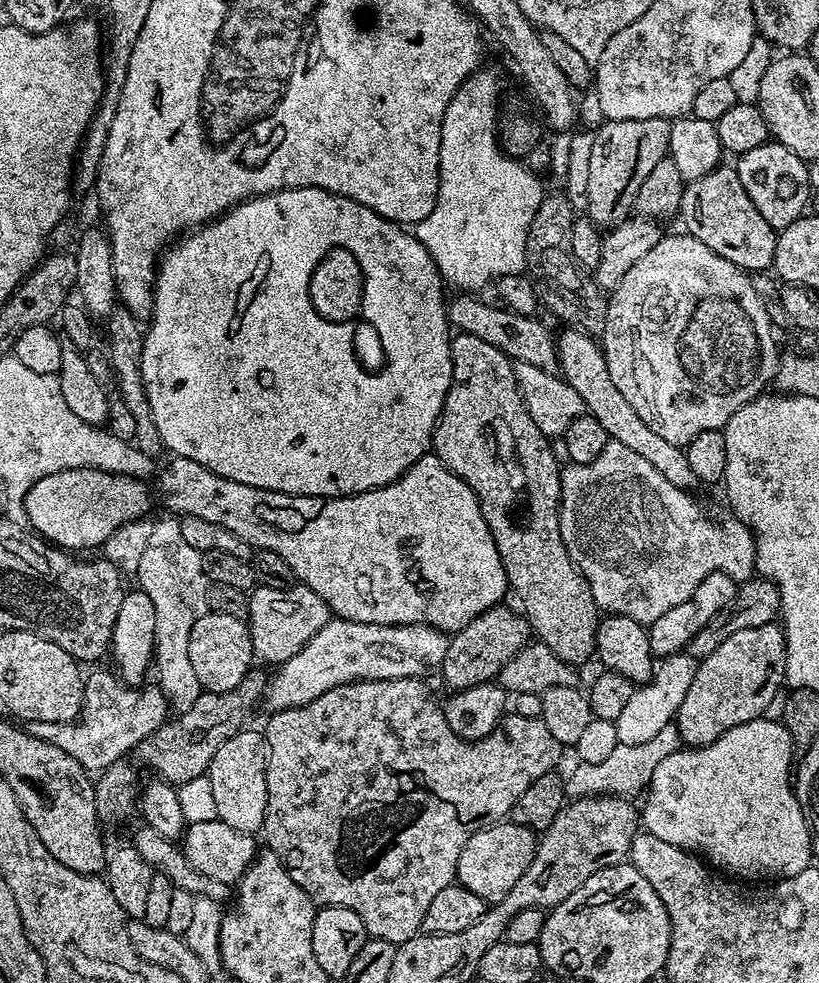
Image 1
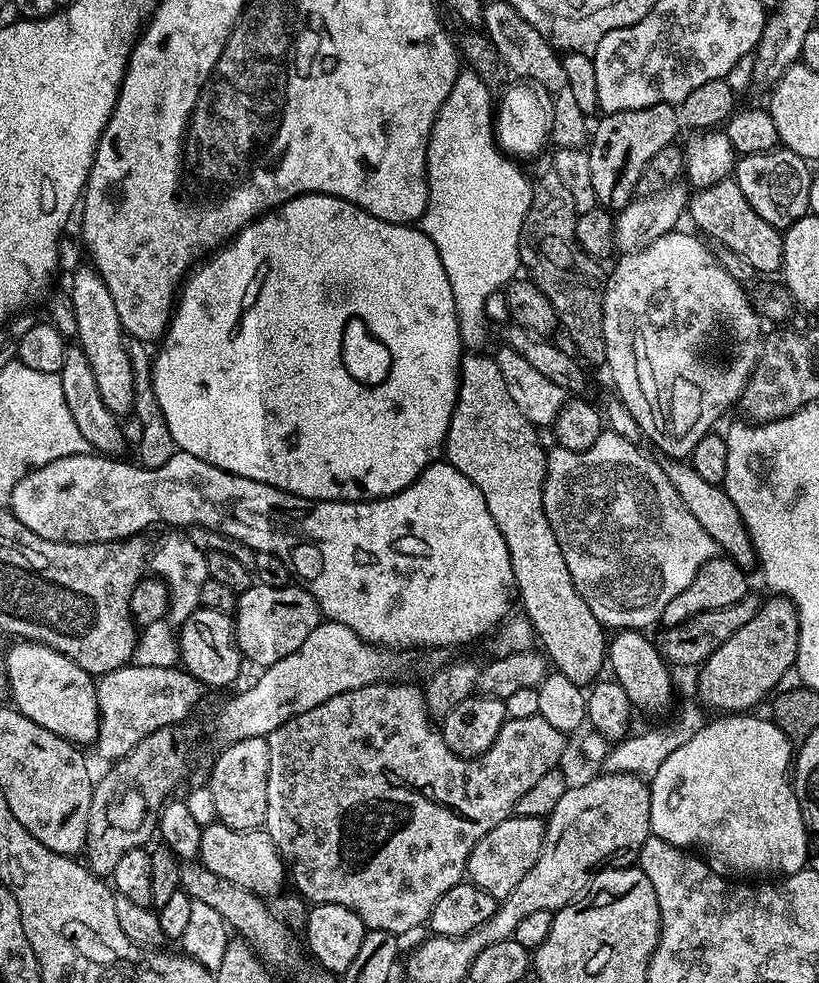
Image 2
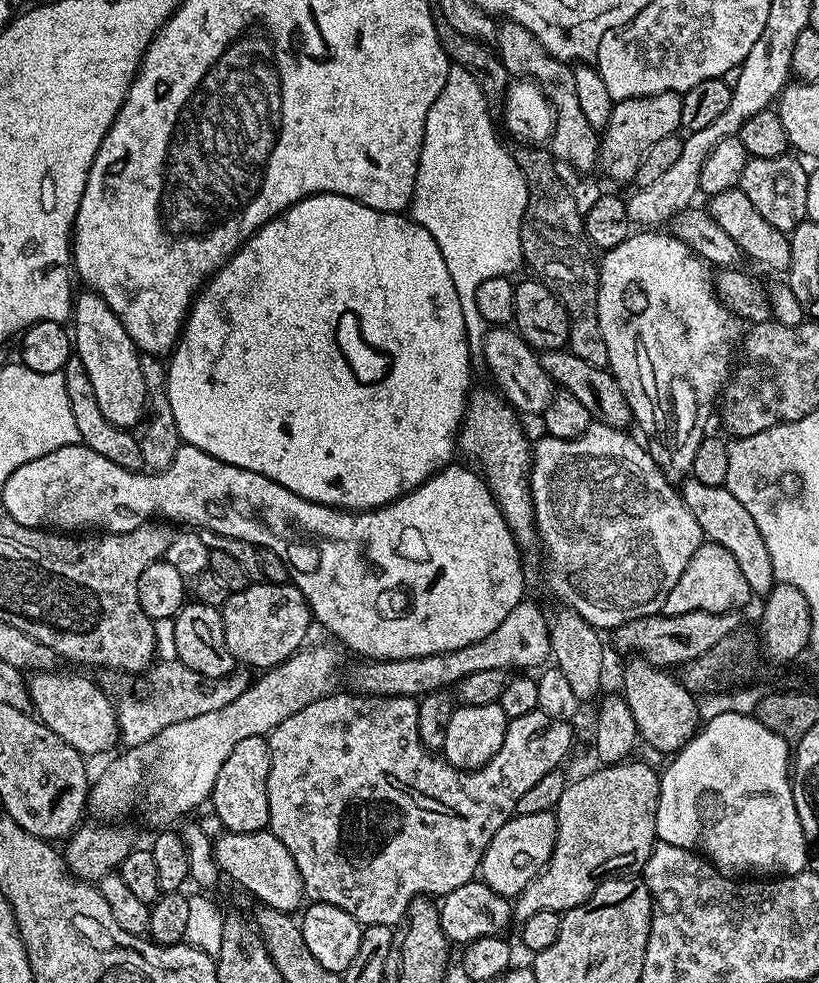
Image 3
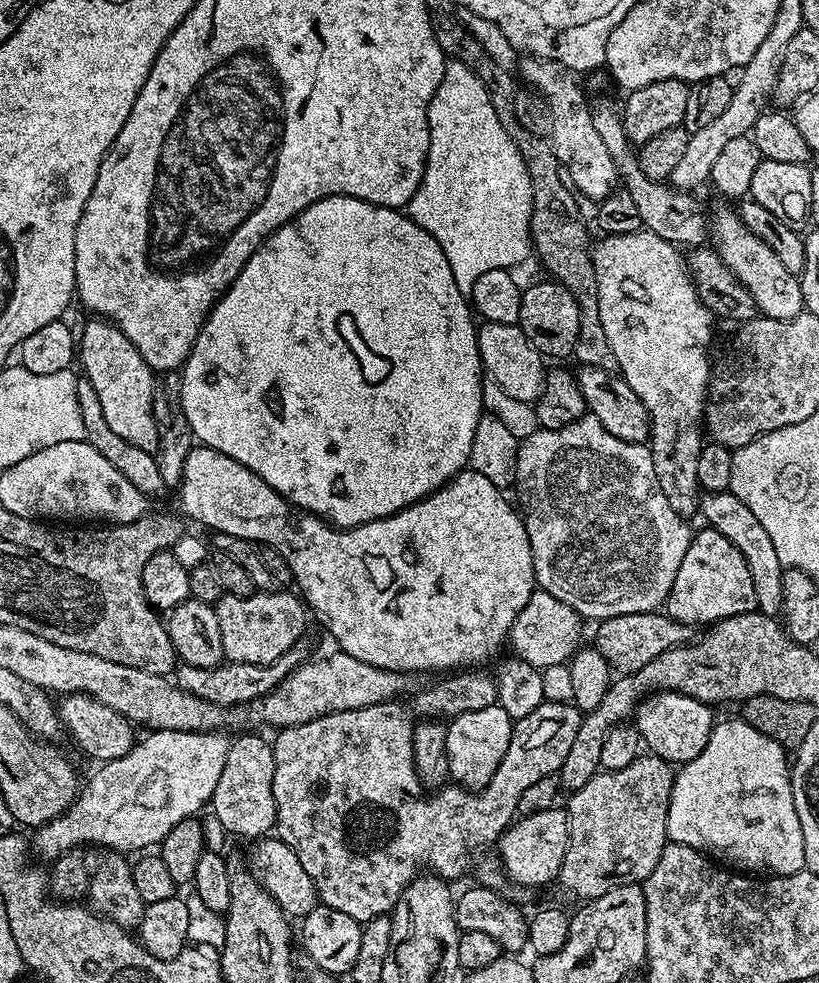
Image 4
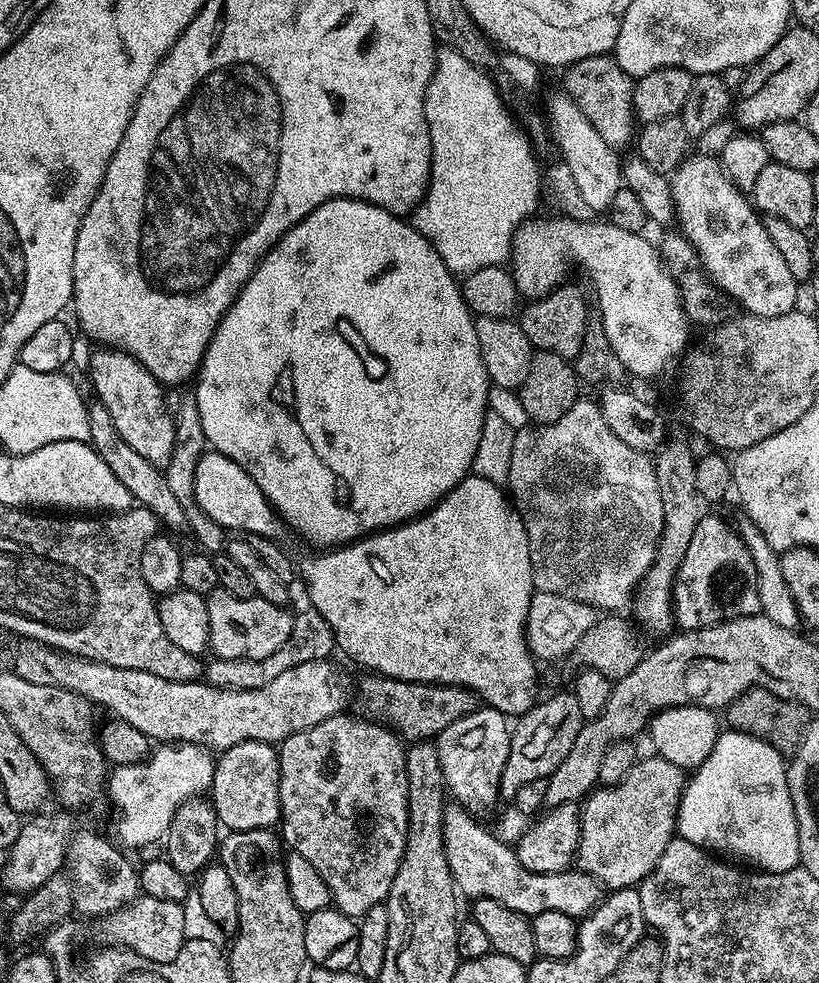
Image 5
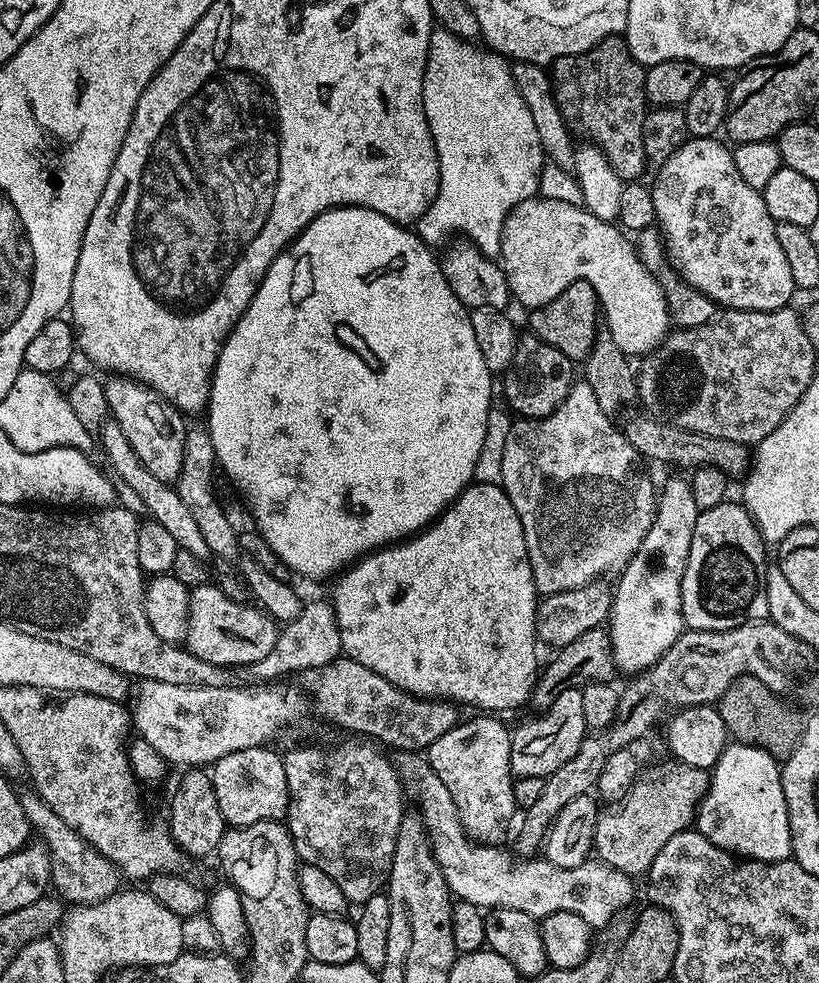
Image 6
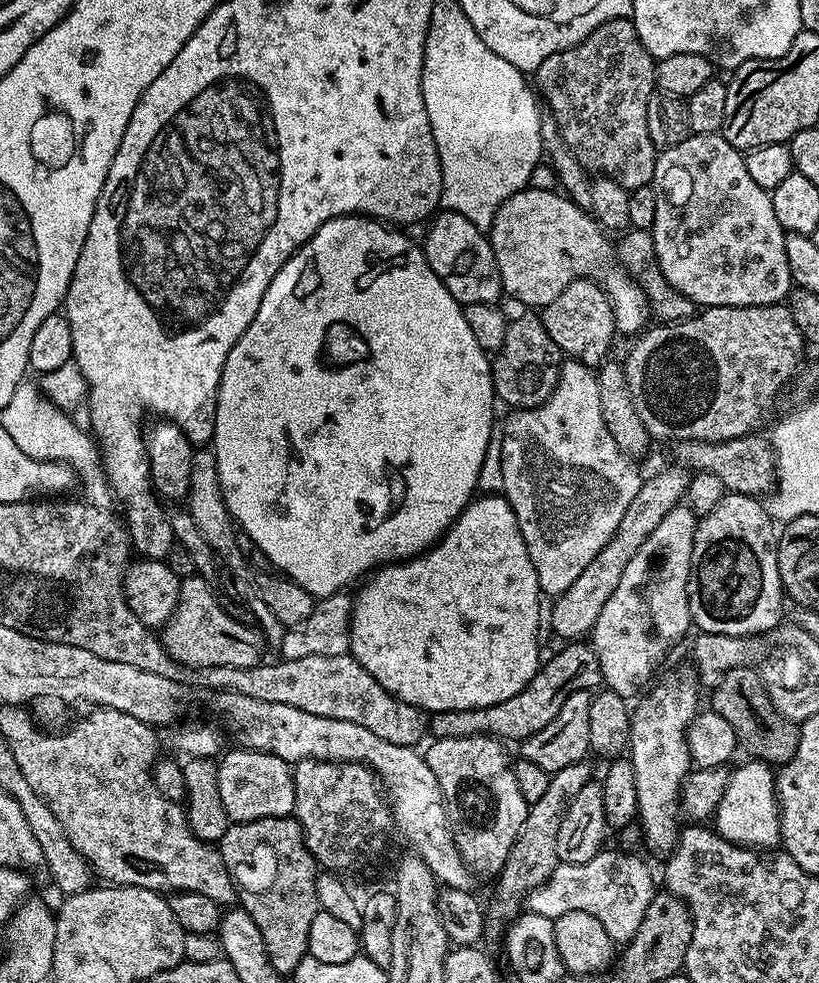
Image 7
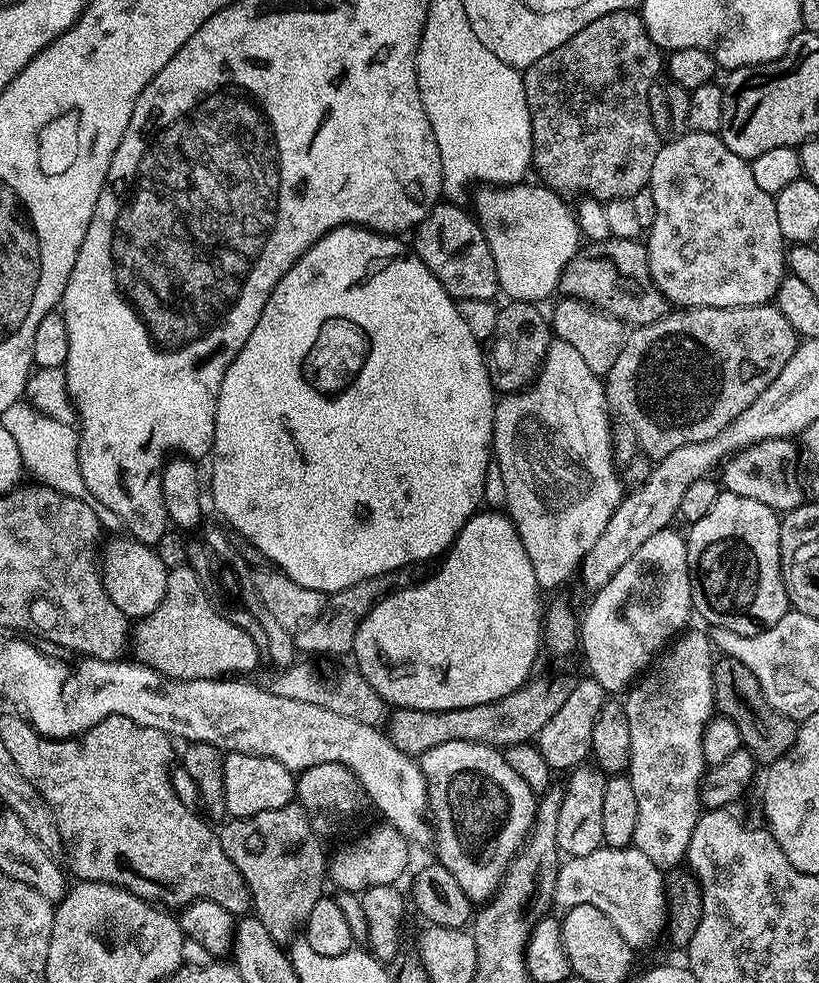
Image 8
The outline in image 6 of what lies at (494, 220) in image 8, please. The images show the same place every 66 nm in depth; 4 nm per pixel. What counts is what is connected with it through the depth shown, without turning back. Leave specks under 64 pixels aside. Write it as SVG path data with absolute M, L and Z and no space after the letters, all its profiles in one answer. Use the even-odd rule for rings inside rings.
M535 195L526 202L518 202L502 226L498 260L508 279L511 299L515 303L517 300L524 310L531 310L546 306L546 302L554 302L554 298L558 298L566 286L585 280L596 291L603 323L614 342L618 342L618 350L625 352L629 358L643 358L649 352L655 352L670 331L668 303L662 286L640 261L637 245L615 223L594 218L594 214L590 214L579 203L571 204L568 200L555 200L552 196L544 195Z

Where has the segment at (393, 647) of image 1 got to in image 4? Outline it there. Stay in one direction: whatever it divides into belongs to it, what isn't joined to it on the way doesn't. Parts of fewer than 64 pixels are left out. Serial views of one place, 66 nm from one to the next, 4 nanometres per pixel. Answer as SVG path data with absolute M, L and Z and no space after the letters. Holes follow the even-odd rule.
M152 730L147 733L148 737L137 739L132 745L132 749L126 754L122 754L122 758L114 758L113 760L105 760L99 765L100 768L88 781L83 781L82 787L79 789L76 801L70 805L67 810L58 818L54 818L50 822L46 822L42 827L35 829L30 836L30 848L33 853L37 852L45 862L57 860L62 854L79 849L80 844L101 844L104 850L111 850L116 854L140 854L145 850L152 850L159 846L166 838L166 834L170 834L170 830L174 830L174 826L178 826L178 822L183 820L191 820L197 814L196 812L205 811L206 805L211 801L214 794L214 786L218 786L218 778L222 774L222 766L226 766L226 754L228 753L229 737L224 737L225 733L220 730L211 732L183 732L182 730L162 730L161 732Z

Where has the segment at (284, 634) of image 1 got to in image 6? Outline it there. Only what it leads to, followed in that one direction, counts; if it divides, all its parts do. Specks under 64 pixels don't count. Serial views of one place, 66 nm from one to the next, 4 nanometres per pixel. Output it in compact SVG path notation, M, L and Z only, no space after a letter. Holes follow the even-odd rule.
M209 582L191 589L186 647L198 658L221 666L247 666L262 662L262 658L274 650L277 635L277 621L251 603L239 604L226 598L215 583Z

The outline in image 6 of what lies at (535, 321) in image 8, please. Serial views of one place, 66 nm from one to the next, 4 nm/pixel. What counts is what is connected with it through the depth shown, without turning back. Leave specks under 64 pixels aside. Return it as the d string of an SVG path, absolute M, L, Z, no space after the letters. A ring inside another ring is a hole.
M531 334L521 335L516 341L516 353L507 372L503 373L504 396L510 407L516 411L517 417L526 420L541 420L558 410L571 390L573 361L562 354L562 350L554 350L542 338Z

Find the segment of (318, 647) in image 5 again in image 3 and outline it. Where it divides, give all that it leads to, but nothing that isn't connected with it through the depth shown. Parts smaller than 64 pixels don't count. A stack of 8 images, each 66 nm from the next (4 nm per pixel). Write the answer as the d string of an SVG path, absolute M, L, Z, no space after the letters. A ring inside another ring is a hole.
M169 658L153 663L147 672L139 677L137 696L128 696L116 707L116 727L118 740L125 749L136 748L154 738L166 726L174 726L183 720L198 718L198 714L210 714L210 710L222 710L238 698L249 686L250 677L247 671L234 670L229 676L222 678L206 678L198 674L198 670L190 670L182 661Z

